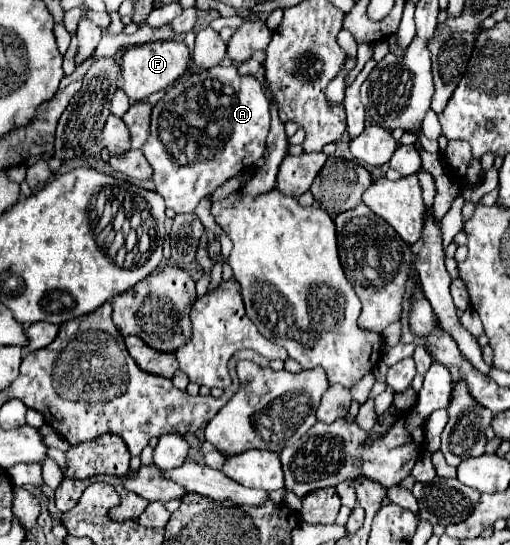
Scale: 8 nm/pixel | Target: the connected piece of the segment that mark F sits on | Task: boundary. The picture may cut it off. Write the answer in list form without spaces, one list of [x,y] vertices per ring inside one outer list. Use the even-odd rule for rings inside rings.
[[[153,41],[153,43],[145,43],[145,45],[133,45],[125,51],[125,55],[121,59],[121,69],[123,69],[121,89],[127,93],[127,97],[133,103],[143,101],[151,93],[173,87],[189,71],[189,63],[191,63],[191,51],[185,43]]]

